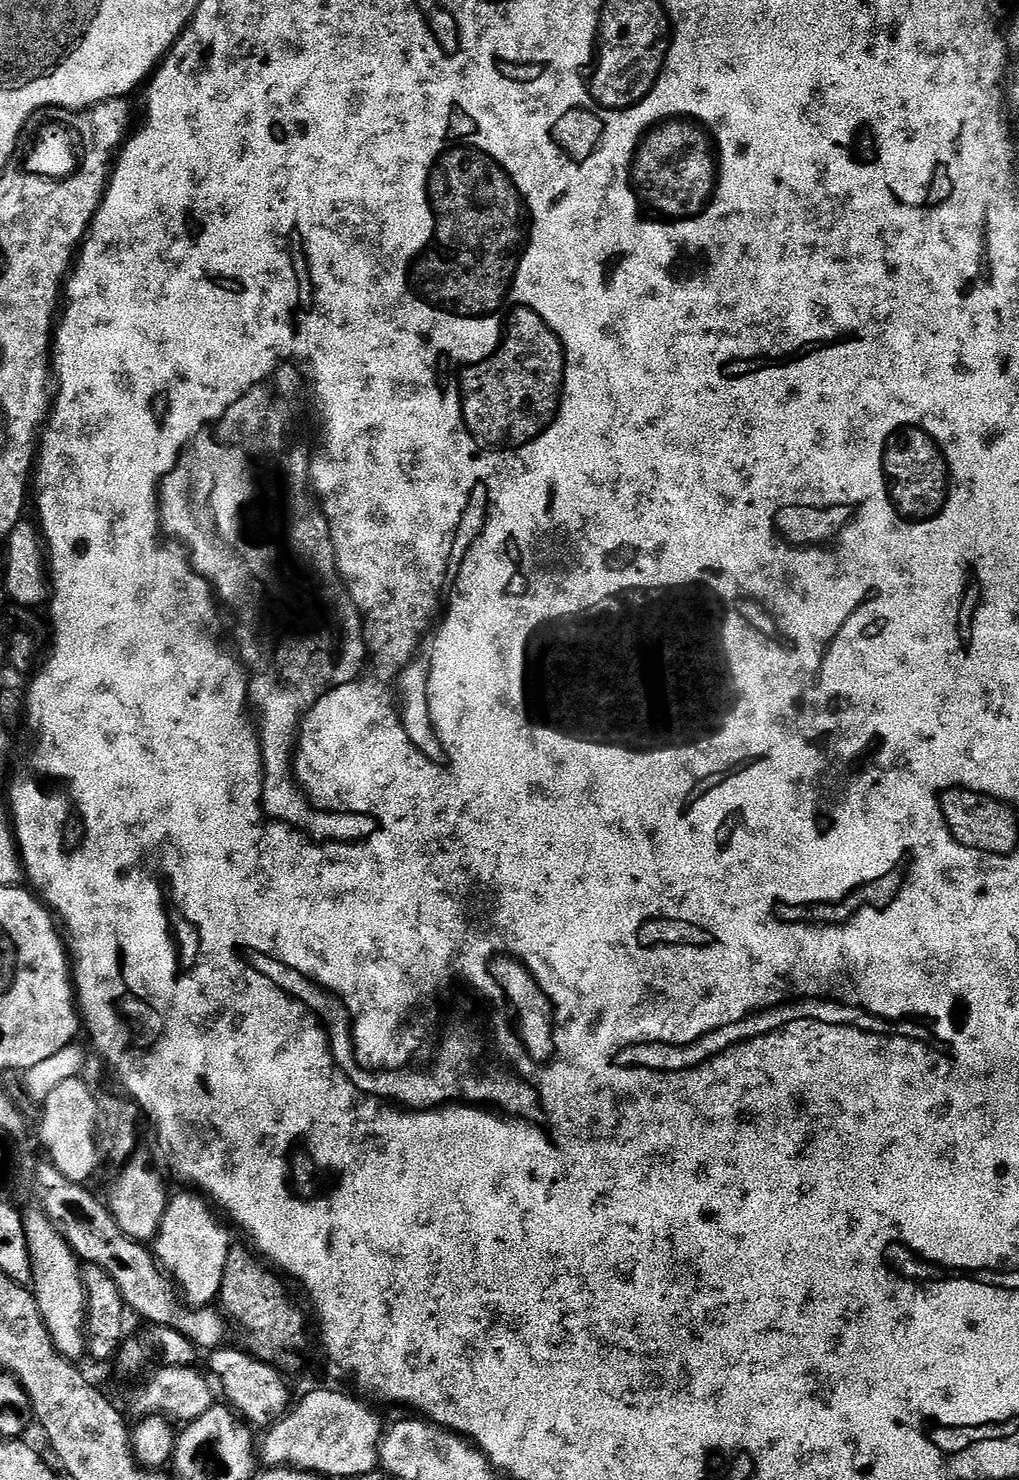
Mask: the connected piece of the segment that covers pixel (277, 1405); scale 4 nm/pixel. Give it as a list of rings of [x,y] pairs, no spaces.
[[[221,1346],[209,1355],[212,1357],[208,1360],[207,1371],[214,1380],[216,1375],[215,1383],[218,1388],[220,1383],[225,1398],[229,1400],[225,1401],[241,1420],[247,1422],[253,1429],[267,1430],[283,1416],[287,1416],[294,1404],[294,1395],[292,1396],[287,1382],[284,1381],[287,1380],[285,1373],[272,1364],[262,1362],[246,1350],[228,1347]]]

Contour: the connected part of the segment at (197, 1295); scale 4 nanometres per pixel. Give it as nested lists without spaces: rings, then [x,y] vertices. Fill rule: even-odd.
[[[192,1190],[180,1191],[184,1192],[177,1196],[175,1193],[168,1201],[168,1209],[160,1223],[160,1233],[154,1241],[154,1255],[182,1293],[183,1299],[193,1308],[207,1308],[220,1295],[226,1258],[234,1246],[234,1240],[228,1237],[224,1229],[225,1221],[203,1195]]]

